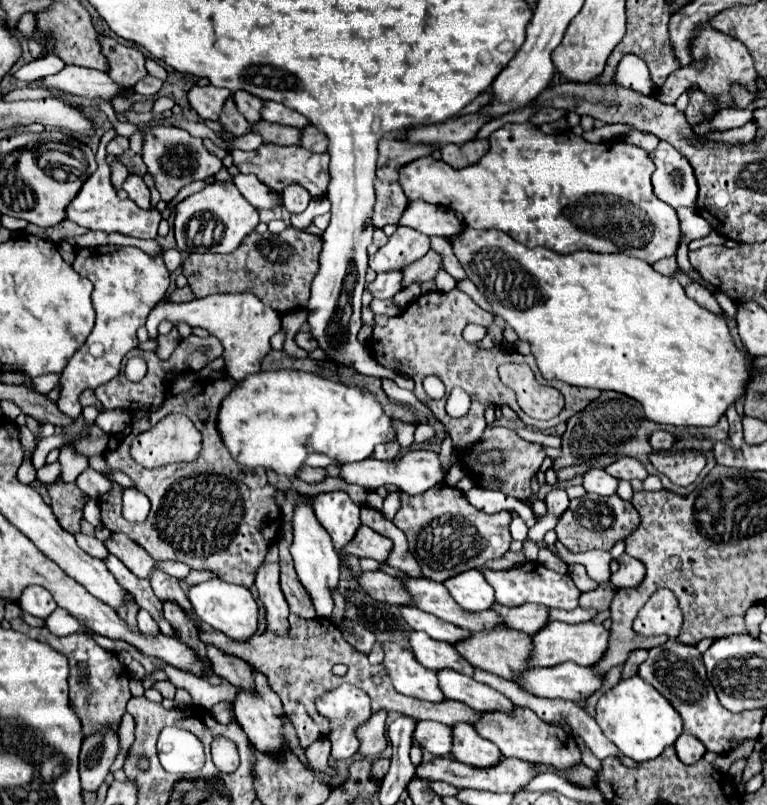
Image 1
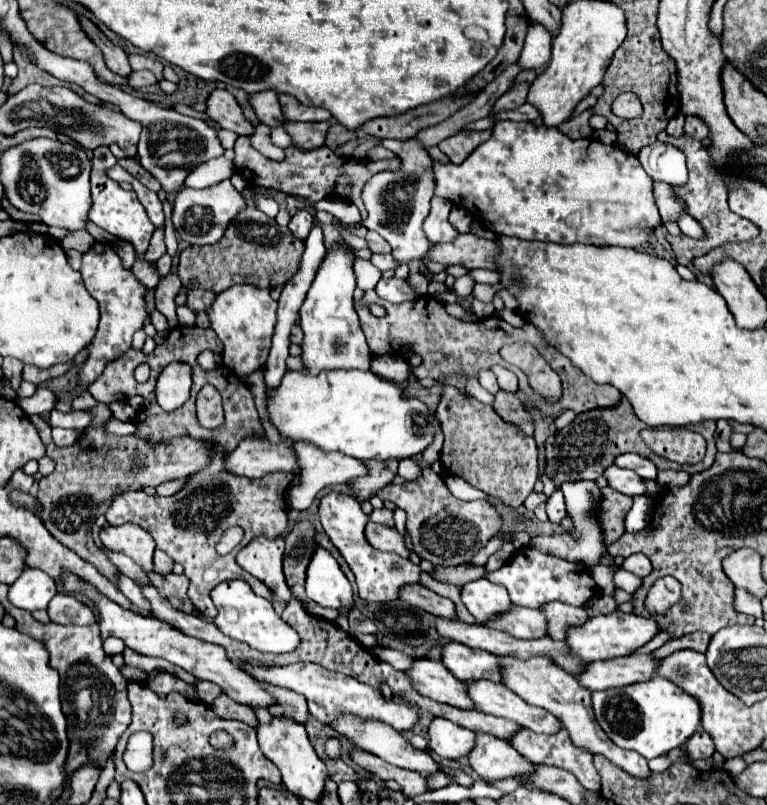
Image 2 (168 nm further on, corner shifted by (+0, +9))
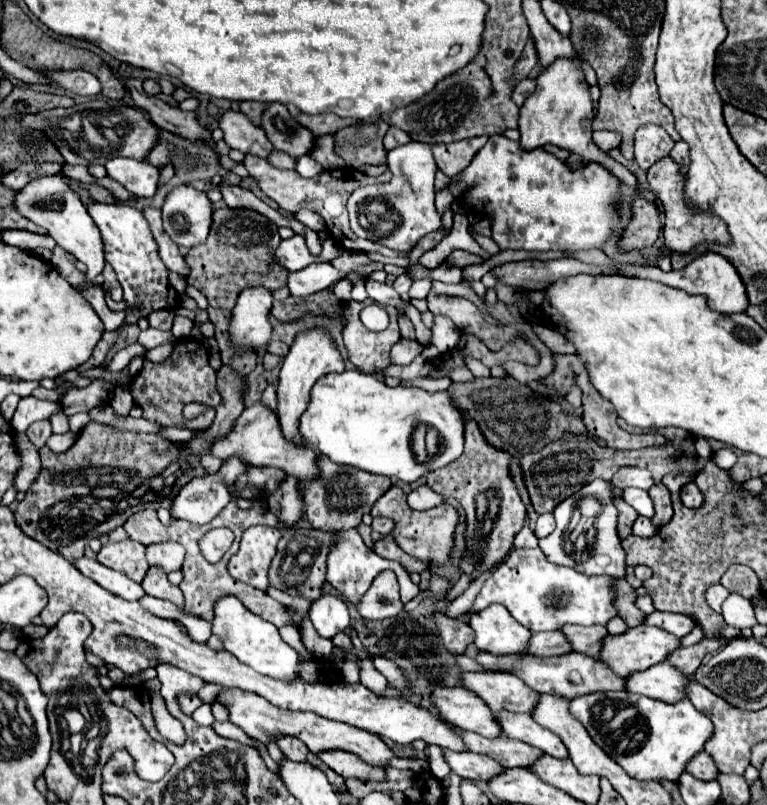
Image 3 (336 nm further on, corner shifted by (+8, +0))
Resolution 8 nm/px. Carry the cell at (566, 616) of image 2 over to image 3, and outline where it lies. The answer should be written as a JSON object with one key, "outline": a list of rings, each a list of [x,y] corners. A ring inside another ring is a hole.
{"outline":[[[567,626],[561,632],[571,640],[575,652],[583,652],[587,656],[599,656],[601,644],[609,636],[605,626]]]}

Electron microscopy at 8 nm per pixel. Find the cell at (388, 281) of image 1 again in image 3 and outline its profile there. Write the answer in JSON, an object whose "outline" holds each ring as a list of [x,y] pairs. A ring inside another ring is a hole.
{"outline":[[[409,142],[393,148],[387,154],[387,166],[393,178],[385,184],[357,188],[349,202],[347,212],[351,220],[351,230],[359,238],[369,238],[383,246],[399,252],[411,250],[425,234],[443,230],[441,214],[435,208],[435,162],[431,156],[431,146],[423,142]]]}

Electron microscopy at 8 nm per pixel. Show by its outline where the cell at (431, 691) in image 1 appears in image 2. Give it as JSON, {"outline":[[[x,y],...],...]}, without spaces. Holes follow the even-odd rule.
{"outline":[[[417,657],[413,659],[411,667],[405,671],[405,675],[409,677],[409,681],[413,683],[413,687],[439,703],[447,703],[453,707],[473,707],[465,685],[455,679],[447,667],[441,665],[441,661],[429,659],[429,657]]]}

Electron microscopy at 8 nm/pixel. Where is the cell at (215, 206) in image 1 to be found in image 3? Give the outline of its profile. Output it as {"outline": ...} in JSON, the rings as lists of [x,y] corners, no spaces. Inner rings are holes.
{"outline":[[[177,186],[167,194],[161,212],[163,228],[177,246],[193,248],[207,240],[213,208],[205,192]]]}

